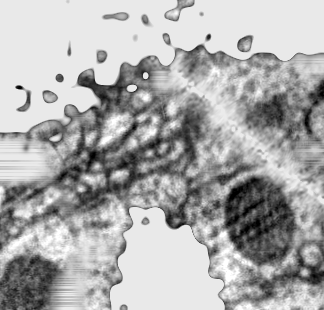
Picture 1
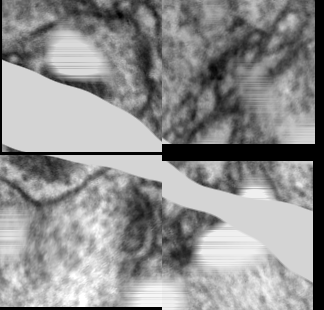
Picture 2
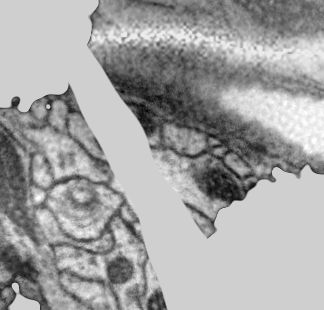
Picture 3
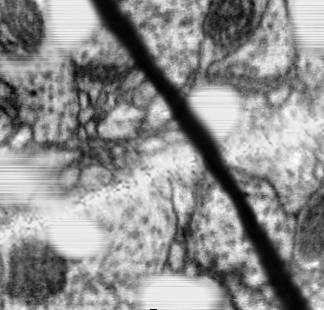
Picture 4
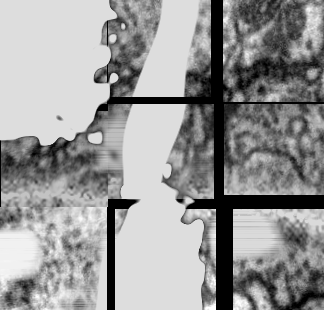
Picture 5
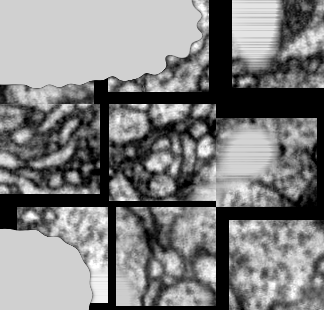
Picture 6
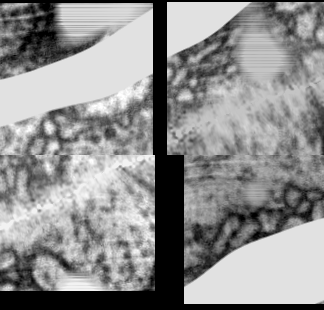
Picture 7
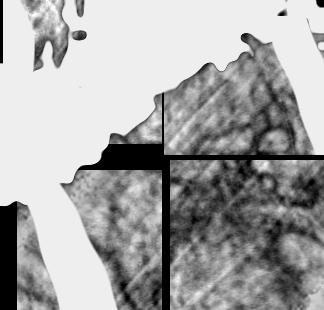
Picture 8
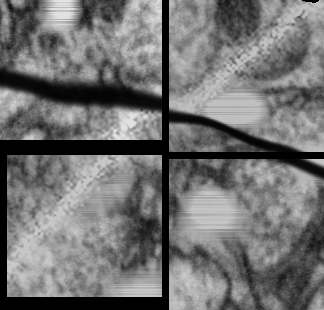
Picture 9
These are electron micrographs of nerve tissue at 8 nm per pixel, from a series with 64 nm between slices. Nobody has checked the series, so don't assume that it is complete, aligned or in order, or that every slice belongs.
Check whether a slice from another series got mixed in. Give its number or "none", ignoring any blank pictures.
3

